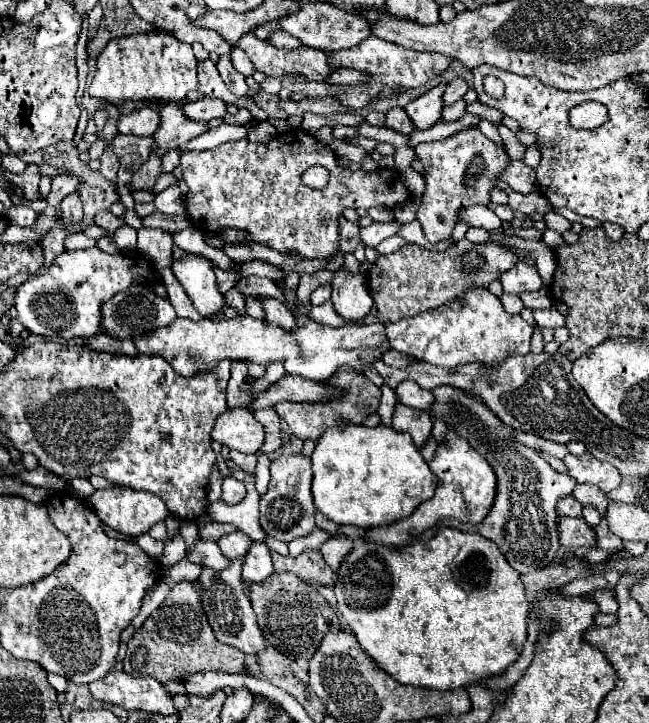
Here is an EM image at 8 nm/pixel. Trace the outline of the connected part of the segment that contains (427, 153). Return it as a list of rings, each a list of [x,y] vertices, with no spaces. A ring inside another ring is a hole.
[[[479,128],[457,132],[439,142],[417,144],[415,154],[421,158],[427,170],[427,188],[423,192],[423,206],[417,212],[417,220],[421,222],[423,234],[431,244],[451,236],[451,230],[457,222],[457,212],[461,208],[473,204],[489,204],[489,190],[495,186],[499,172],[509,162],[507,152],[485,138]]]

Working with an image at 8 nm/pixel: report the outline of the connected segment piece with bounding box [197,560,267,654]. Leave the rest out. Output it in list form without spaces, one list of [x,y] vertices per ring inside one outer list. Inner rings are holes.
[[[235,560],[225,570],[211,570],[209,566],[202,566],[201,576],[197,580],[197,590],[201,596],[201,606],[207,614],[207,620],[215,632],[215,638],[221,644],[229,644],[239,648],[245,654],[259,654],[267,648],[267,642],[255,622],[255,612],[249,604],[249,596],[241,584],[241,560]]]

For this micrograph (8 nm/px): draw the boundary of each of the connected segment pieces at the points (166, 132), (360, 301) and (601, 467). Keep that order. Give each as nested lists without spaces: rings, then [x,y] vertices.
[[[165,104],[161,108],[161,128],[155,132],[155,154],[165,154],[167,150],[187,144],[189,140],[205,134],[209,130],[207,122],[191,120],[175,104]]]
[[[343,266],[333,272],[333,306],[347,320],[361,320],[369,314],[373,300],[369,296],[365,276],[359,272],[349,272]]]
[[[585,452],[581,456],[567,454],[563,458],[563,462],[569,468],[569,476],[575,478],[579,484],[581,482],[595,484],[603,492],[611,492],[613,488],[621,486],[621,474],[617,472],[617,468],[613,468],[611,464],[605,464],[605,462],[597,460],[589,452]]]

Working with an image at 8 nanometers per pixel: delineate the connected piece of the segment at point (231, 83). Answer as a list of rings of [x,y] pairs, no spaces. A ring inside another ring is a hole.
[[[229,54],[219,56],[219,60],[217,60],[217,70],[219,70],[221,78],[225,80],[227,88],[229,88],[233,94],[237,94],[237,96],[247,96],[247,90],[249,90],[249,88],[247,88],[247,84],[245,84],[245,76],[233,68]]]

